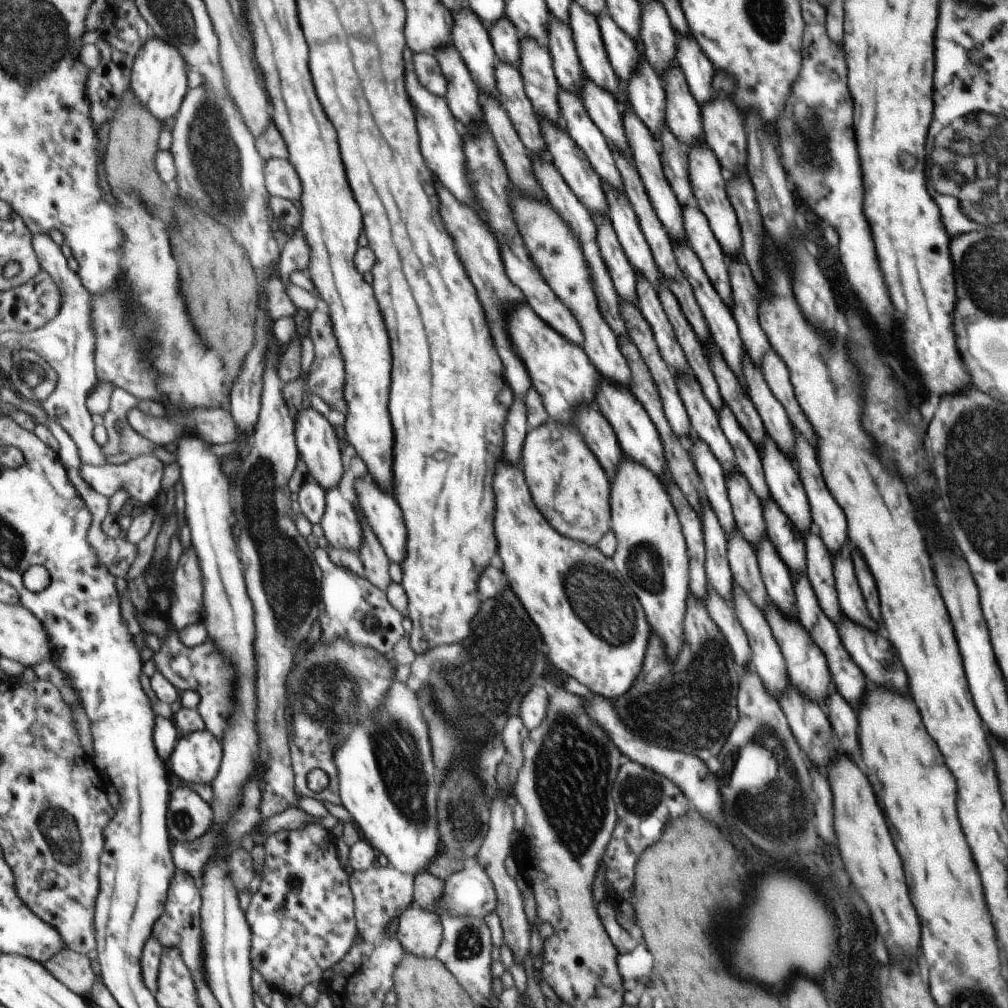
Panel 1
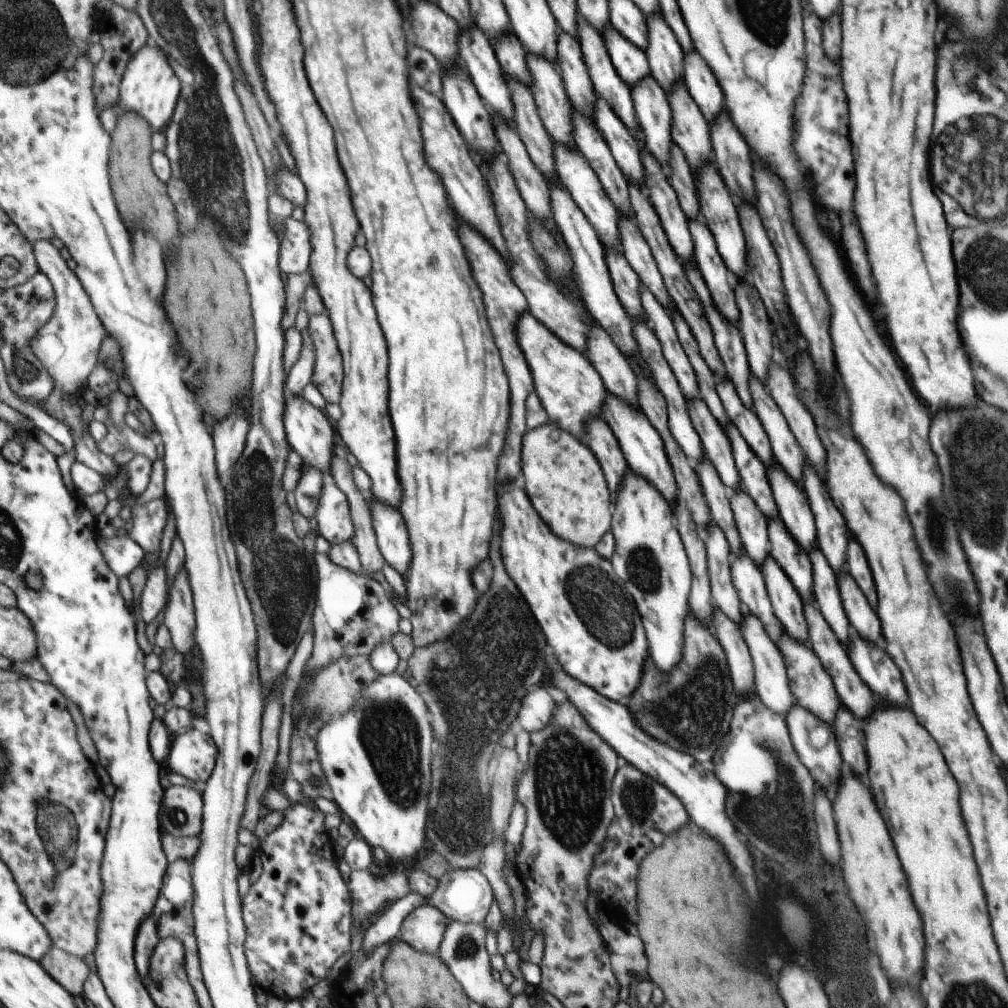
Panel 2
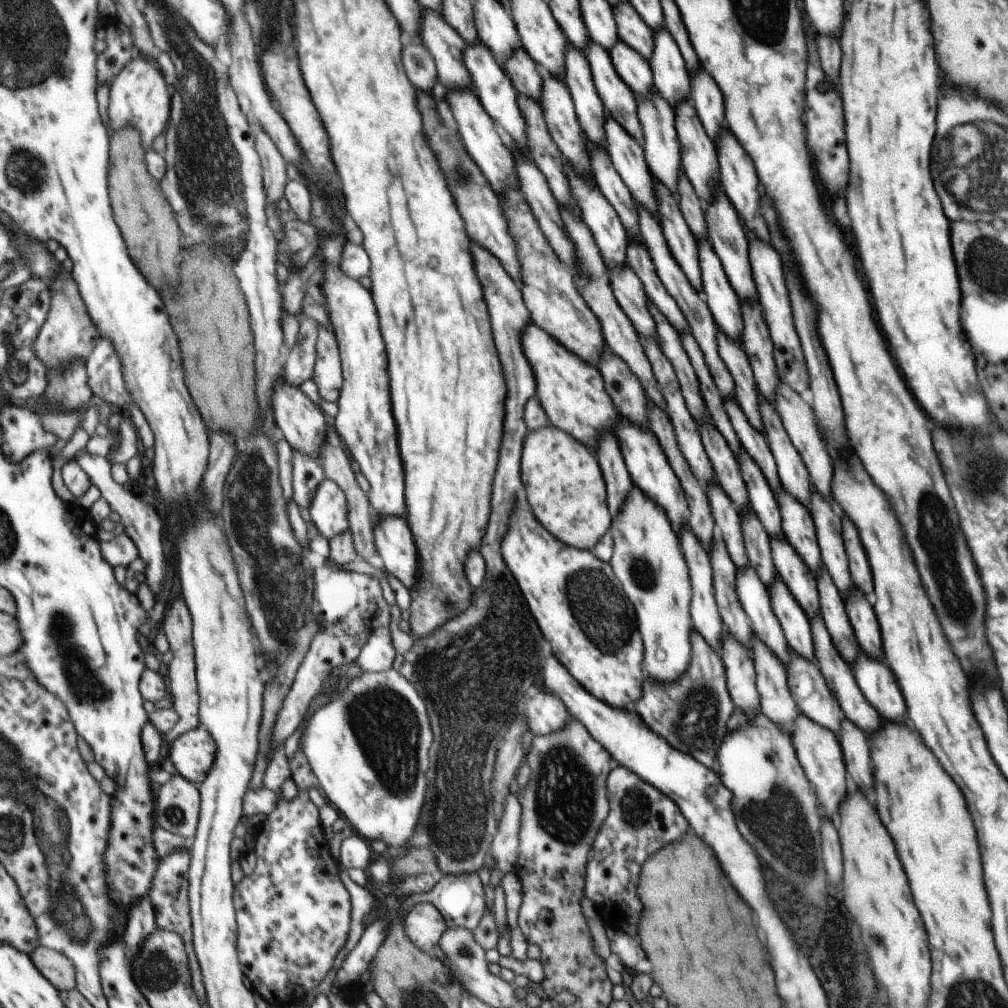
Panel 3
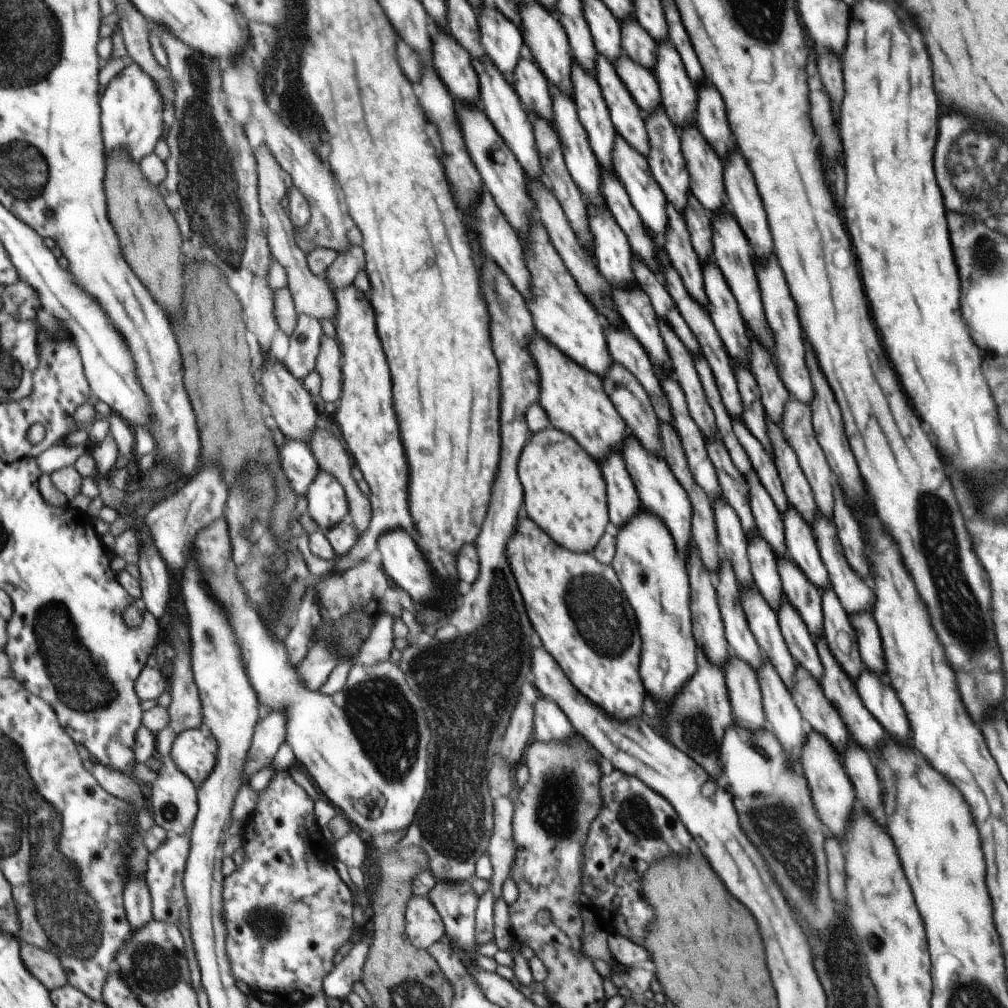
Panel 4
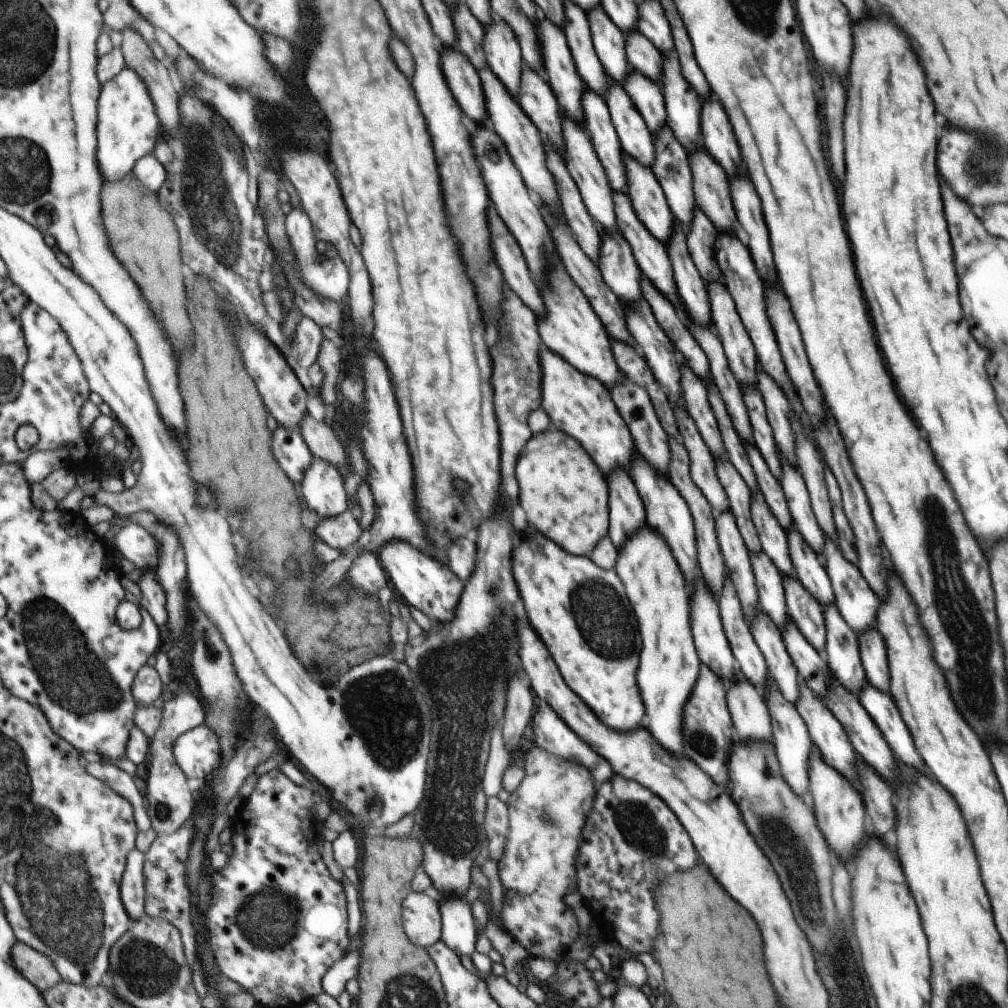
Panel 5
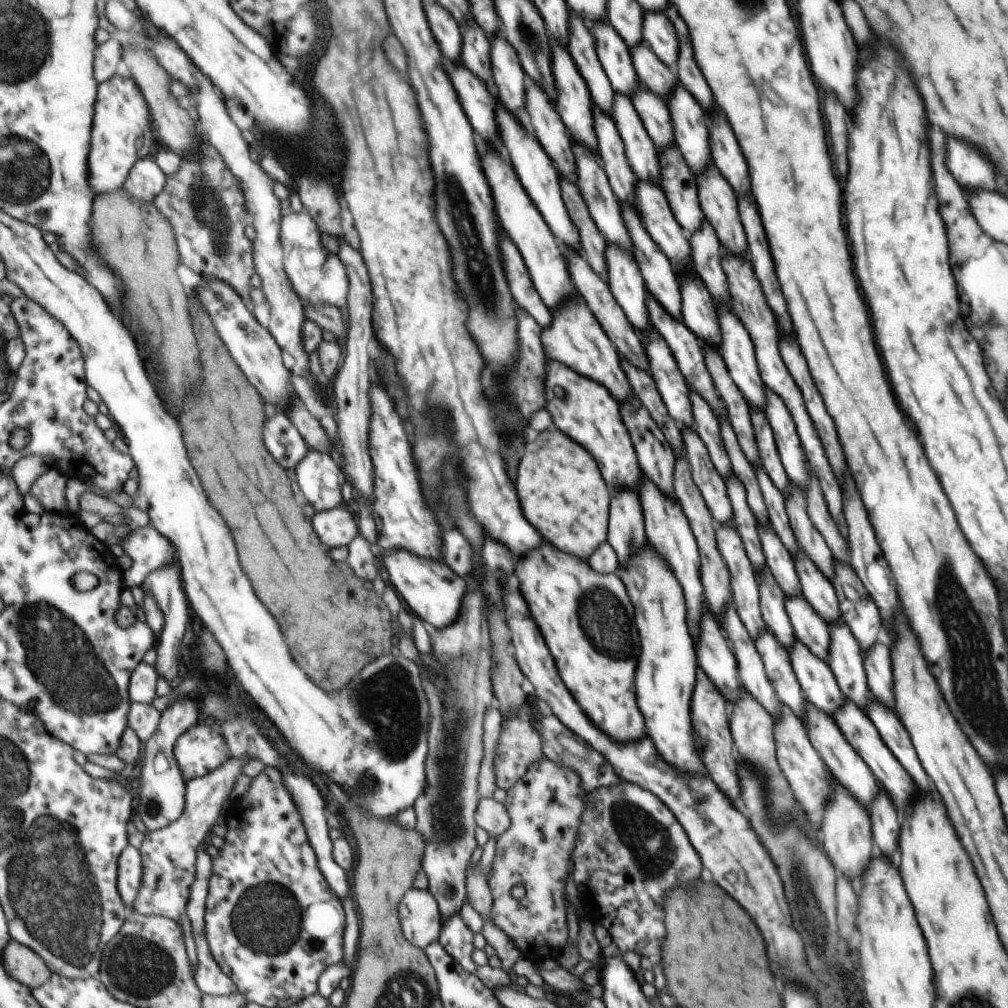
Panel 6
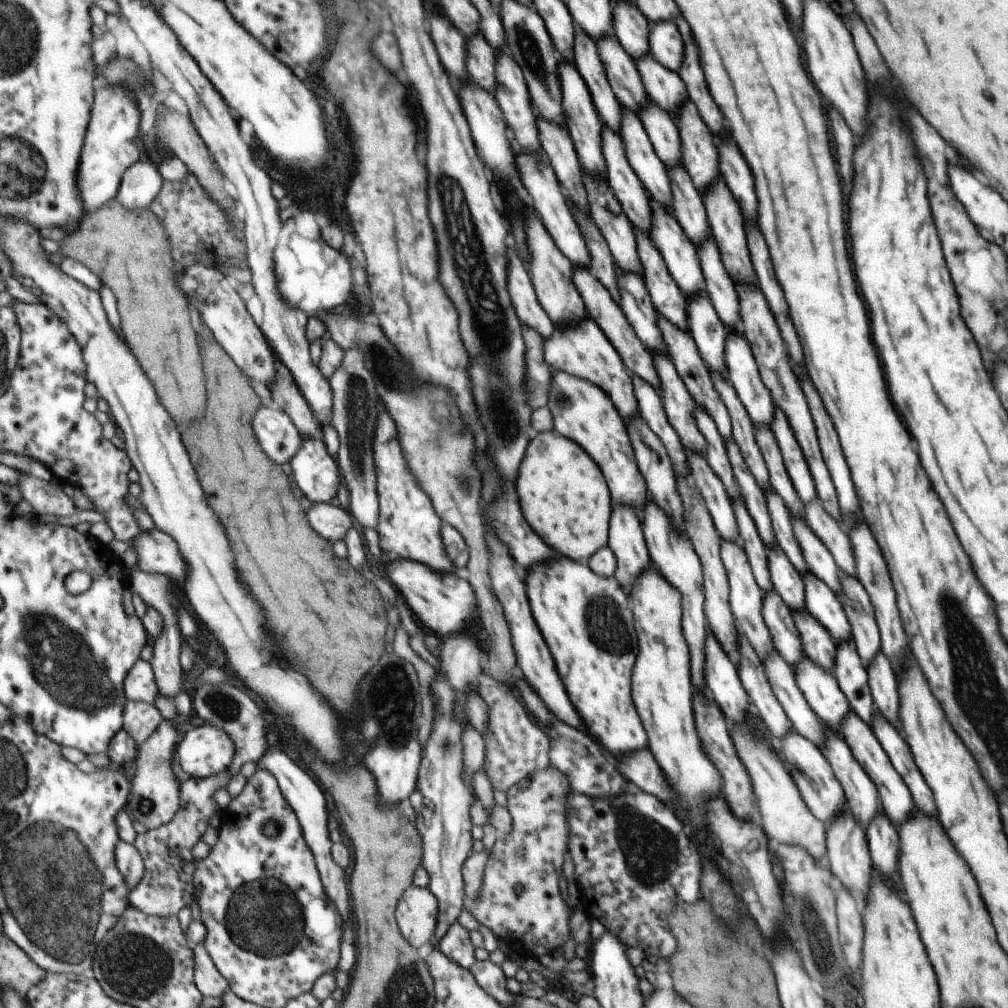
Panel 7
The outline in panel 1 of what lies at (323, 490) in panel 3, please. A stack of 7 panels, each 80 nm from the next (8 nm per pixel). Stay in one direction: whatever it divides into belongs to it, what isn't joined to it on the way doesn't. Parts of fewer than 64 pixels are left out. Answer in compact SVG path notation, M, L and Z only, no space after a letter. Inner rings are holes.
M338 489L327 491L327 508L320 522L331 546L360 554L364 543L364 524L354 502L349 502Z

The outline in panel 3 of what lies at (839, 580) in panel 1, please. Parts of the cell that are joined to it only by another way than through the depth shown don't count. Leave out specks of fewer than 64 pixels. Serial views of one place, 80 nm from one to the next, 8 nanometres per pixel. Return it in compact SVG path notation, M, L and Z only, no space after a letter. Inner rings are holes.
M853 589L848 596L843 596L843 600L848 621L861 653L881 660L881 636L873 608L867 604L867 600L857 589Z

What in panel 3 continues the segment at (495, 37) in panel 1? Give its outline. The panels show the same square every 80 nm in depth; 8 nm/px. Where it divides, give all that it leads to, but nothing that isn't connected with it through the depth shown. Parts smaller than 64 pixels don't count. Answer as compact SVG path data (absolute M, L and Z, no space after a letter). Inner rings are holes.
M521 46L513 49L508 61L502 66L509 75L516 94L521 94L523 98L529 98L539 104L543 82L535 70L535 64Z

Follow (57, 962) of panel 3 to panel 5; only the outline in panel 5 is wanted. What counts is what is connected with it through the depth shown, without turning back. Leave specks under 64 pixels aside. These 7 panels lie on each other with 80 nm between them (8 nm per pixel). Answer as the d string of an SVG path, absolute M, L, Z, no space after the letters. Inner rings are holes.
M17 941L13 949L15 966L33 983L40 987L41 992L52 989L62 981L56 963L40 950L27 943Z

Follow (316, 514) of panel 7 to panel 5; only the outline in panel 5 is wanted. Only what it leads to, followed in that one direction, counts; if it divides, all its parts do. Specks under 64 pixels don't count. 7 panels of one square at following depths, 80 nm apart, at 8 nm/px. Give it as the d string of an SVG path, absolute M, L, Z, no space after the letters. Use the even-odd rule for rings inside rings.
M351 510L330 519L323 519L315 529L329 546L339 550L348 550L363 534L364 528Z

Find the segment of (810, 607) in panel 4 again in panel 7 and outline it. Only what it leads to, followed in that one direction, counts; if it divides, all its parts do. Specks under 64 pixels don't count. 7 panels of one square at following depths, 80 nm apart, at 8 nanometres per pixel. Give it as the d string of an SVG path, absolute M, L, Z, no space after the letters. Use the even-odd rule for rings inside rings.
M804 608L791 612L791 616L802 644L802 654L831 672L836 647L832 636Z

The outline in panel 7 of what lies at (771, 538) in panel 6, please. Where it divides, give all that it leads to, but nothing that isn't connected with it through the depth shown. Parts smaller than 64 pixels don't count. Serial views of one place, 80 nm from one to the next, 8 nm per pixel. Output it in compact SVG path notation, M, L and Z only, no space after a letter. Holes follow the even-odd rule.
M776 544L767 548L766 559L772 588L791 612L804 608L804 586L801 574L789 562L785 553Z

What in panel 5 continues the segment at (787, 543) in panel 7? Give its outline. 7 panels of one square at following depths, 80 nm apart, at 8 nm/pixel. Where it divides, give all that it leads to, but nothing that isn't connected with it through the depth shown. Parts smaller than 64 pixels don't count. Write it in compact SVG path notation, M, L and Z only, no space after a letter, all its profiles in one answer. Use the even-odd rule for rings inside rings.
M745 441L742 445L746 450L751 468L753 469L756 486L764 496L765 502L771 509L775 520L777 520L779 526L785 532L792 520L780 482L771 474L767 463L763 460L761 453L753 442L748 443Z

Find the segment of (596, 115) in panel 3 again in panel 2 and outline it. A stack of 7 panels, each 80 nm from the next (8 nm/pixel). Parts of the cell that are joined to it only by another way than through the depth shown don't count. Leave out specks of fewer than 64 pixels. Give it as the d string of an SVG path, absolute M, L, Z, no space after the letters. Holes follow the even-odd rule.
M557 29L556 34L554 60L559 67L559 76L572 108L592 120L590 112L595 92L580 53L579 43L560 29Z

